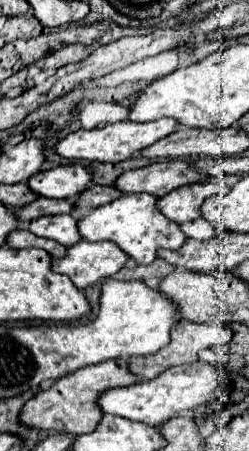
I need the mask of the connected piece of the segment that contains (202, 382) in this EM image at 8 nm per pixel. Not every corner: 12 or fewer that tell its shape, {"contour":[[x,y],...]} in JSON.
{"contour":[[208,362],[172,366],[152,380],[108,388],[106,414],[158,426],[226,388]]}

